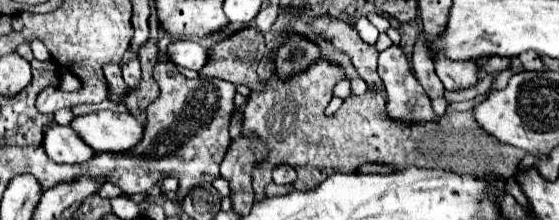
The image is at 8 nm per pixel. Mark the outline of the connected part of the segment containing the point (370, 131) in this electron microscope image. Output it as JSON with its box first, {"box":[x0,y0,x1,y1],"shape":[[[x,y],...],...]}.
{"box":[200,29,526,191],"shape":[[[244,29],[230,39],[224,39],[212,49],[210,61],[204,65],[200,75],[230,81],[234,85],[246,85],[250,89],[242,135],[248,139],[258,137],[266,145],[268,153],[260,159],[258,167],[276,167],[282,163],[294,167],[298,173],[294,187],[298,191],[312,189],[312,181],[324,181],[334,173],[356,173],[366,163],[388,165],[392,169],[414,165],[452,173],[470,173],[474,177],[512,177],[518,163],[526,157],[526,151],[500,143],[496,137],[486,133],[470,111],[458,113],[446,109],[438,121],[404,125],[388,117],[384,89],[376,91],[368,87],[364,95],[344,99],[342,107],[332,117],[326,117],[324,109],[332,99],[332,87],[344,79],[344,69],[328,61],[316,61],[306,71],[288,79],[260,79],[252,65],[252,51],[258,51],[258,41],[264,41],[264,37],[256,29]]]}

